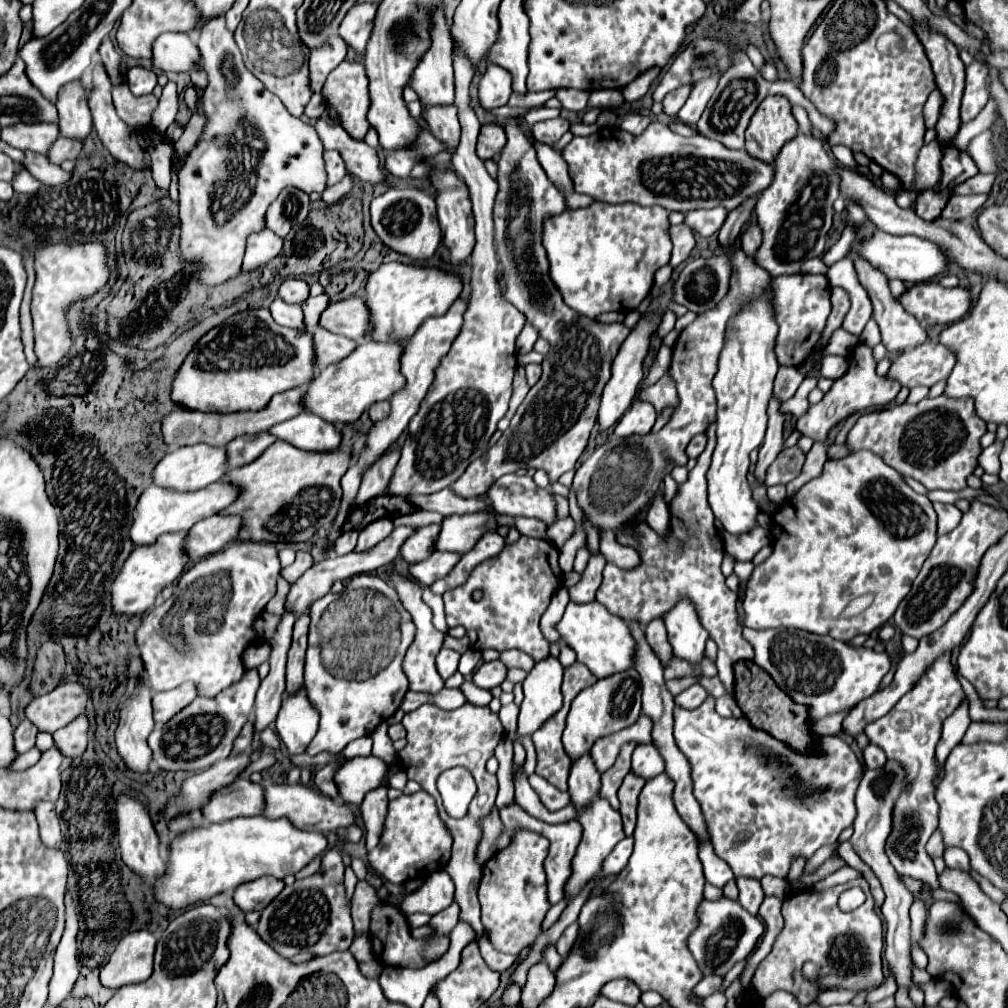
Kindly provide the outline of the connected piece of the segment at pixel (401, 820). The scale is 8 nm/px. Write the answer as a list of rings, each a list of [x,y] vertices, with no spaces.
[[[417,791],[413,795],[401,795],[399,799],[389,801],[385,827],[379,837],[379,845],[367,855],[369,865],[389,883],[403,883],[407,879],[419,879],[433,871],[441,871],[451,857],[453,839],[437,815],[435,799]]]

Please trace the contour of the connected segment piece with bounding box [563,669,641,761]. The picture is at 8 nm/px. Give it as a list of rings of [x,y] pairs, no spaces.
[[[629,669],[625,673],[615,673],[615,677],[599,679],[595,685],[583,689],[571,703],[571,711],[567,715],[567,727],[563,731],[563,747],[571,761],[583,757],[583,753],[591,753],[591,745],[599,737],[607,737],[615,731],[631,727],[641,715],[641,689],[639,689],[639,673]]]

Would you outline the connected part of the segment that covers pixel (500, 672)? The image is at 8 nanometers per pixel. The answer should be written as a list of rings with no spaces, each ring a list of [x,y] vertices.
[[[491,661],[483,663],[475,673],[473,673],[473,683],[481,689],[491,689],[495,685],[501,685],[505,679],[505,665],[501,661]]]

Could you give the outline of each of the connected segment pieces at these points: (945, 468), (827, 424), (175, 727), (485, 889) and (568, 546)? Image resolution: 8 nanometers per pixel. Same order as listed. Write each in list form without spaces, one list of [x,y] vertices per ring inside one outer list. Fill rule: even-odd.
[[[939,395],[935,399],[923,399],[917,405],[897,405],[893,409],[881,411],[881,413],[871,413],[871,415],[861,415],[853,429],[847,435],[847,449],[861,451],[867,449],[875,455],[879,455],[889,467],[897,469],[903,477],[913,477],[919,483],[923,483],[927,489],[943,489],[943,491],[961,491],[967,487],[967,477],[975,471],[979,465],[979,453],[983,451],[981,447],[981,437],[985,435],[987,427],[985,421],[975,417],[975,409],[969,399],[949,399],[945,395]]]
[[[859,343],[849,357],[847,373],[835,381],[831,391],[825,393],[825,397],[819,403],[809,405],[807,413],[797,419],[797,431],[801,435],[811,437],[813,441],[823,441],[827,437],[827,433],[831,431],[831,427],[837,425],[841,419],[845,419],[853,413],[859,413],[871,405],[885,405],[891,399],[895,399],[901,389],[899,381],[891,381],[891,377],[879,377],[875,373],[875,369],[877,369],[877,361],[873,357],[873,349],[867,343]]]
[[[249,669],[241,677],[241,681],[223,689],[223,693],[219,693],[217,697],[197,697],[165,725],[155,727],[149,735],[153,761],[165,771],[203,771],[215,761],[229,757],[233,739],[239,735],[241,727],[251,715],[259,683],[261,679],[257,669]]]
[[[519,829],[519,833],[511,837],[511,843],[483,865],[483,879],[479,885],[481,921],[487,929],[487,939],[501,953],[519,957],[519,953],[541,933],[541,923],[551,909],[543,871],[547,849],[549,841],[545,837],[539,837],[529,829]]]
[[[577,525],[577,531],[575,535],[559,549],[559,567],[563,573],[569,573],[573,571],[573,559],[575,559],[575,553],[579,547],[585,545],[585,531]]]

